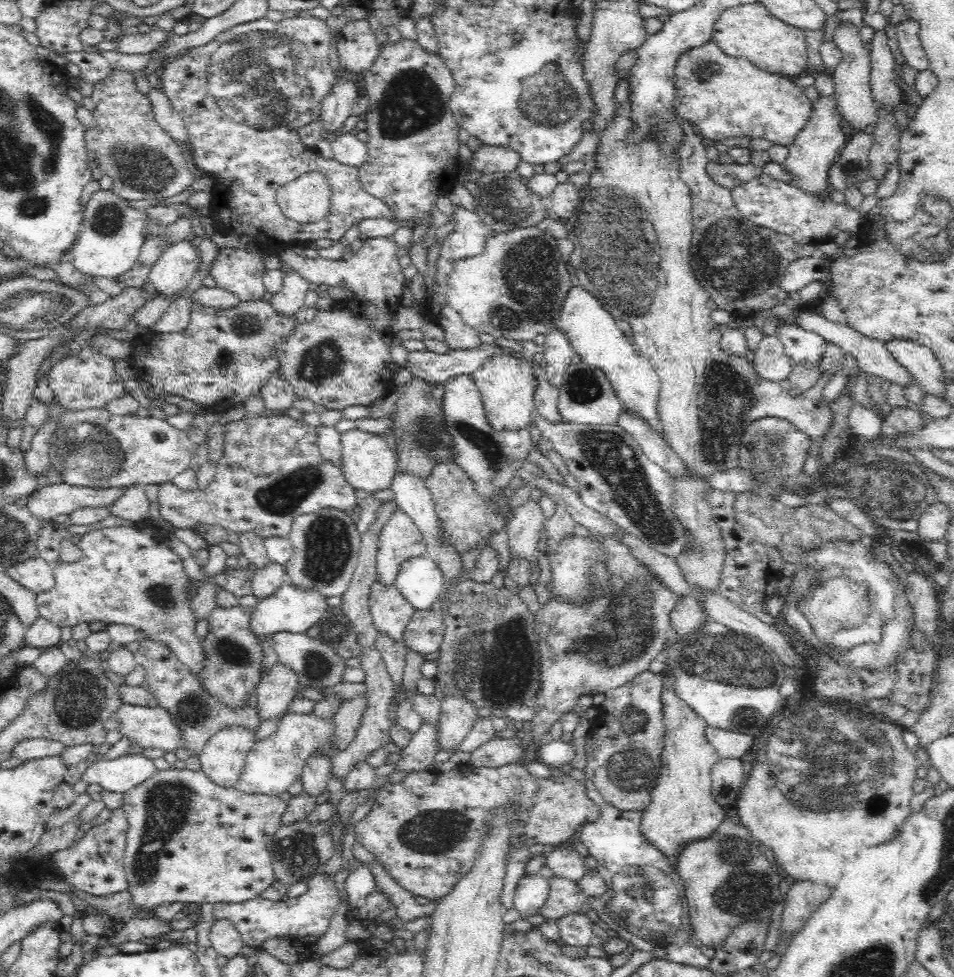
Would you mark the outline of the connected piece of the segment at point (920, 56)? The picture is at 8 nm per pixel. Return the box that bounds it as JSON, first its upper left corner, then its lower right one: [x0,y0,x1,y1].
[891,18,929,72]

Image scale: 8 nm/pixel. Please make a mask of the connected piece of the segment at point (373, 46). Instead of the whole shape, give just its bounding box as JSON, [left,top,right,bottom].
[336,20,380,74]

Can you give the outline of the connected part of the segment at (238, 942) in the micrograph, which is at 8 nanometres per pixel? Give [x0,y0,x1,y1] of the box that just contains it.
[209,919,245,959]

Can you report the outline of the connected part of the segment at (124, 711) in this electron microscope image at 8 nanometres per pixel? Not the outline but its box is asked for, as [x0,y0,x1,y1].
[116,704,184,753]

